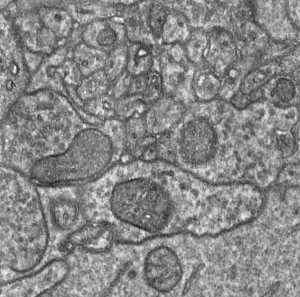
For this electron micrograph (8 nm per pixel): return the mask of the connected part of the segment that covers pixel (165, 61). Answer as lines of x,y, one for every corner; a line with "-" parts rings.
183,44
162,45
155,67
162,77
163,95
181,102
185,108
198,101
193,89
198,68
188,59

